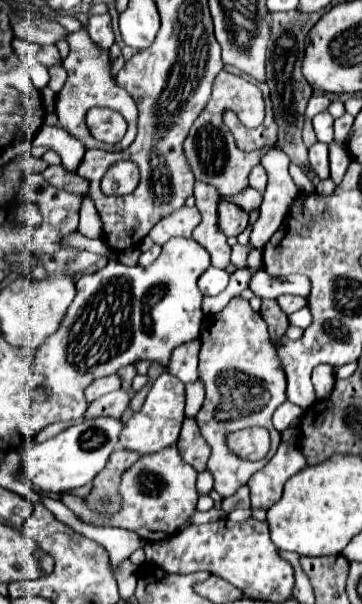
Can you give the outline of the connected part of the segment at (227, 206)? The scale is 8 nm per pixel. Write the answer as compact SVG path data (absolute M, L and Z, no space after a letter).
M222 201L218 205L218 227L222 227L226 237L238 237L248 225L248 213L238 205Z

